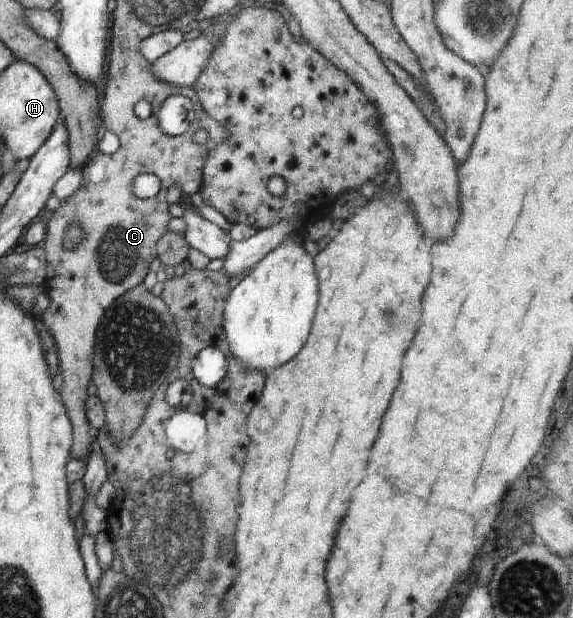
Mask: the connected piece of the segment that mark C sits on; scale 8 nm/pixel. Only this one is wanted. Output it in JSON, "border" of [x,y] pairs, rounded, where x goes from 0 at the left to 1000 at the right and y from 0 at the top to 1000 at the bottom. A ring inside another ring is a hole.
{"border":[[[194,89],[188,131],[182,160],[175,168],[178,206],[202,217],[211,230],[201,248],[187,251],[166,244],[145,270],[145,290],[138,304],[117,322],[106,324],[103,337],[80,359],[80,380],[72,395],[79,406],[82,451],[79,466],[87,485],[84,502],[68,516],[86,529],[96,549],[103,595],[112,621],[105,631],[110,655],[117,662],[126,689],[124,738],[150,744],[169,718],[164,699],[148,672],[152,629],[162,608],[162,584],[169,532],[183,503],[215,474],[248,461],[262,427],[276,413],[272,395],[293,374],[297,346],[290,314],[298,299],[309,299],[323,314],[349,311],[354,273],[361,254],[389,225],[396,212],[368,193],[354,178],[335,141],[305,141],[271,128],[265,112],[257,115],[211,115],[211,95]],[[298,154],[326,157],[339,172],[339,193],[323,215],[312,220],[290,218],[276,207],[271,188],[281,170]],[[251,160],[265,173],[265,189],[244,193],[234,183],[237,167]],[[346,209],[361,212],[361,228],[342,231],[337,218]],[[239,283],[271,283],[281,306],[271,319],[246,322],[230,316],[229,293]],[[136,361],[147,374],[141,392],[113,403],[112,380],[122,364]]]}

